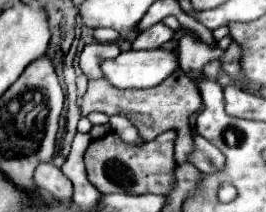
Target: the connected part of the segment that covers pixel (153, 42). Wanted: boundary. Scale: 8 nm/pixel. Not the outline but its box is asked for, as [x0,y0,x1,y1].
[132,22,174,50]

